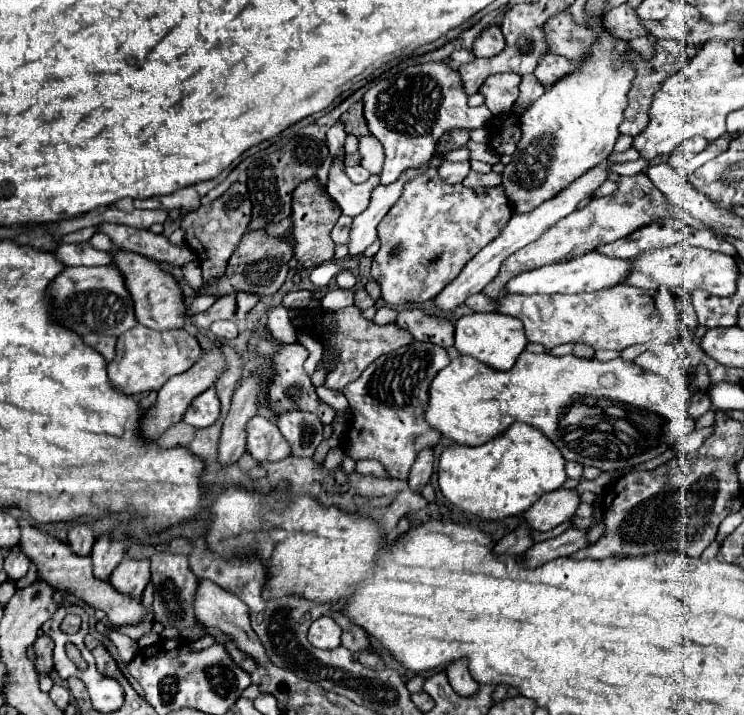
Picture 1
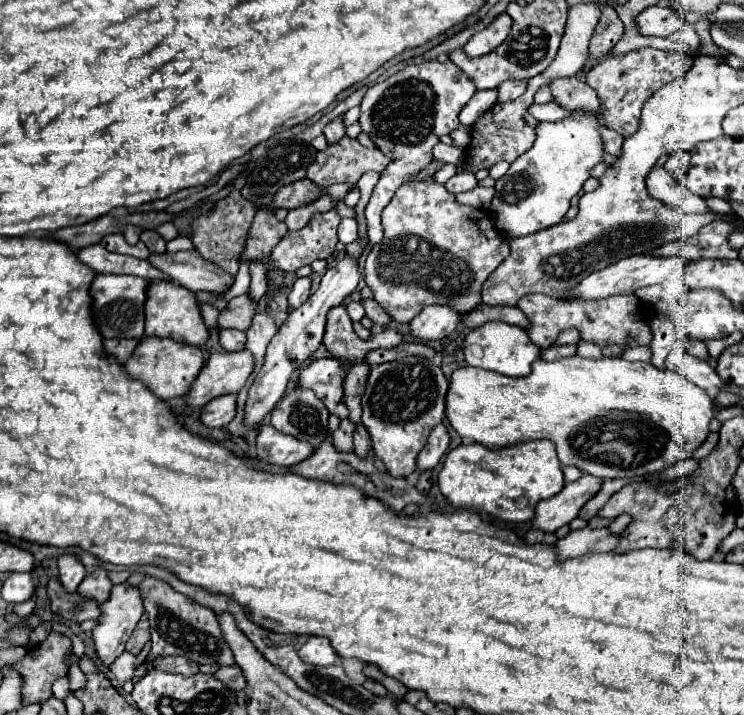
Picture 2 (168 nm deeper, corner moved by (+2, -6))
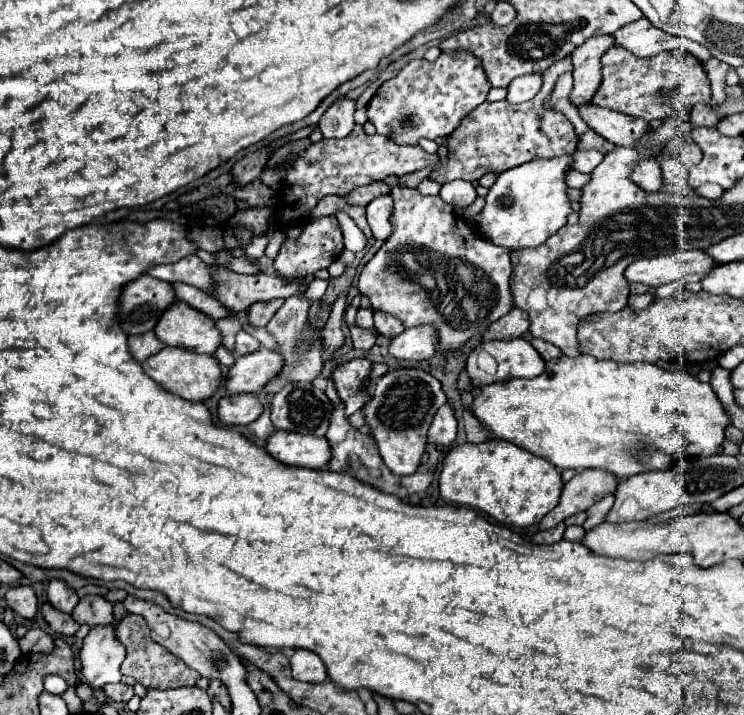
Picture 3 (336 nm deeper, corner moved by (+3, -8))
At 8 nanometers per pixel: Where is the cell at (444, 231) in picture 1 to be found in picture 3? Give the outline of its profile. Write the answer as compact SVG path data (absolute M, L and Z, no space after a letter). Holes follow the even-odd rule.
M409 187L391 189L391 197L395 201L393 213L393 233L383 243L383 247L375 253L375 257L363 267L359 275L359 291L371 299L371 307L375 311L389 313L403 321L405 327L431 325L437 331L437 351L449 353L459 351L469 339L481 339L483 331L507 315L515 303L509 289L511 277L511 261L505 249L483 241L477 229L473 229L465 219L457 221L453 215L453 207L441 201L439 197L419 195Z

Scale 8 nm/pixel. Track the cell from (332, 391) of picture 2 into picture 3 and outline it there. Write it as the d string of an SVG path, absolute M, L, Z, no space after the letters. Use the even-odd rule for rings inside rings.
M353 359L345 365L339 365L331 375L349 415L359 411L371 399L371 393L365 391L365 387L369 385L371 369L373 363L369 359Z

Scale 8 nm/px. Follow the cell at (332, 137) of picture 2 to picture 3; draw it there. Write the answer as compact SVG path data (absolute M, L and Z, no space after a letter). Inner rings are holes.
M339 97L323 113L323 117L319 121L319 131L323 133L325 139L347 137L355 125L353 113L355 113L355 101L349 97Z

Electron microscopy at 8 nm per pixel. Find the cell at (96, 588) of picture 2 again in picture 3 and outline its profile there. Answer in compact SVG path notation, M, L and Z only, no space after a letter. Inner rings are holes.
M87 595L77 603L73 619L79 625L89 625L89 627L109 625L113 621L113 605L99 595Z

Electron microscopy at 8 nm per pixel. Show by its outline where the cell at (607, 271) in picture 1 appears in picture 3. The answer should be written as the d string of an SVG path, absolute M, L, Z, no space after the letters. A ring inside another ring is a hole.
M677 251L671 255L661 255L661 257L645 257L645 259L637 259L635 263L631 263L625 271L627 281L639 281L647 287L659 287L663 283L669 281L685 281L685 283L695 283L695 281L703 281L703 277L713 271L719 263L715 259L711 259L707 255L707 251Z

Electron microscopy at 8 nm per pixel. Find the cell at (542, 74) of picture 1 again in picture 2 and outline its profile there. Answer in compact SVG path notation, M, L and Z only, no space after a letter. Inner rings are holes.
M558 77L552 79L548 87L554 95L554 101L564 109L568 111L588 109L598 113L600 101L596 97L596 91L592 91L592 87L588 87L588 83L582 81L580 77Z

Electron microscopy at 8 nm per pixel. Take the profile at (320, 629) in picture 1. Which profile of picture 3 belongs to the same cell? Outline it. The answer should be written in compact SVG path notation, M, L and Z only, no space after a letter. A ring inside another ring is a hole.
M297 649L293 653L293 657L289 659L289 663L291 663L291 675L297 681L323 683L327 679L327 673L323 669L323 661L319 661L319 657L313 651Z

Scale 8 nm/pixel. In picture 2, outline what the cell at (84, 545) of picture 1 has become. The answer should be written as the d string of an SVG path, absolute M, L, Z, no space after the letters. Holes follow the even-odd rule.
M70 553L70 555L64 555L58 559L58 575L60 575L60 581L66 587L66 591L72 593L84 579L86 569L84 569L82 561Z

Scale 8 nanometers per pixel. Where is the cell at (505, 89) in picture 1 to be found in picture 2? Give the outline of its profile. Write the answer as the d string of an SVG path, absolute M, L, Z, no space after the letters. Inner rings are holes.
M504 81L498 89L498 103L512 101L526 91L526 81Z

